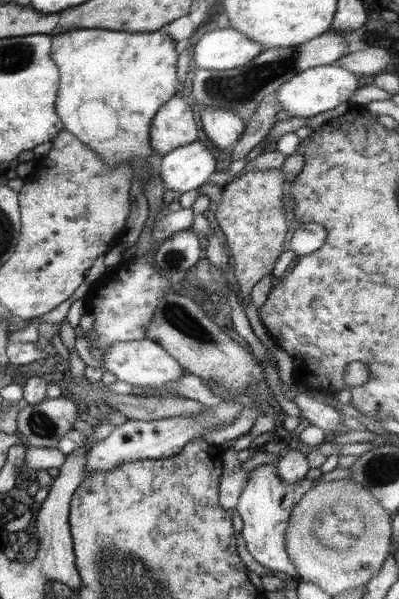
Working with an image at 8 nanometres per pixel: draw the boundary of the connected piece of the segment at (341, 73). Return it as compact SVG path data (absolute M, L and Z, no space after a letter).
M339 64L315 66L304 70L287 82L284 82L279 91L275 92L280 101L280 108L289 112L293 117L311 118L321 112L337 108L341 102L349 102L351 95L359 87L359 76L350 70L345 70Z

